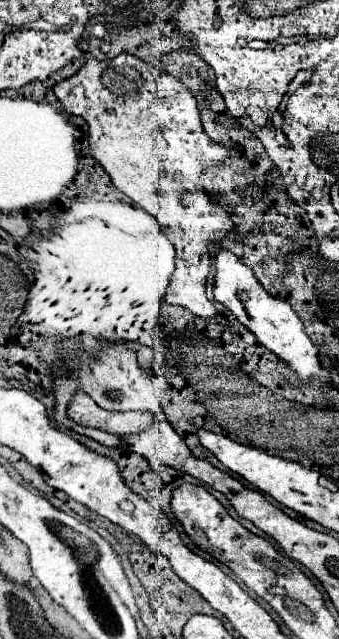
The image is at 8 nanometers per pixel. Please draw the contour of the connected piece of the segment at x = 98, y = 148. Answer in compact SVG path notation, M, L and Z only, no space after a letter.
M121 53L109 61L97 61L97 59L87 61L79 73L57 83L53 91L69 113L79 115L87 121L91 133L91 155L107 171L113 185L129 199L133 199L139 207L143 207L147 213L151 213L159 221L167 239L175 245L177 263L181 265L175 267L169 279L165 301L173 305L181 305L197 317L215 315L217 311L205 293L207 275L211 271L211 259L213 259L209 247L219 243L229 233L233 221L229 219L229 213L225 213L215 201L211 201L211 197L207 195L207 191L199 181L199 175L205 169L223 165L223 161L229 157L241 157L241 153L233 147L215 143L205 133L201 125L199 105L193 93L179 79L129 53Z

